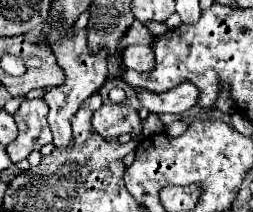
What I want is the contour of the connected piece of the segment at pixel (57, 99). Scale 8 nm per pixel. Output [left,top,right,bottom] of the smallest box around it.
[44,29,106,149]

